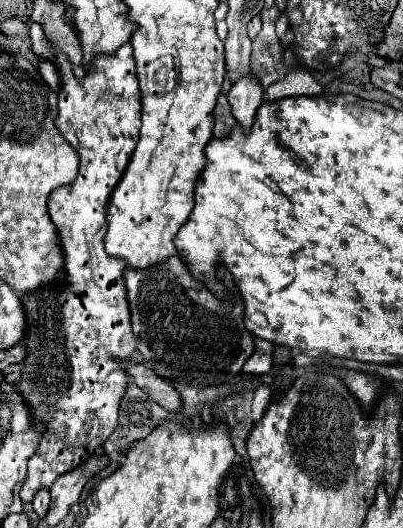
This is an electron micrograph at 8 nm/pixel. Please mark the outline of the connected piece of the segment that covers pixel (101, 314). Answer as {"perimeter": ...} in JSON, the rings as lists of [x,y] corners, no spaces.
{"perimeter":[[[45,36],[45,42],[55,52],[55,68],[61,78],[59,96],[59,118],[57,126],[65,134],[67,142],[79,154],[79,176],[67,186],[59,186],[51,192],[47,208],[53,224],[59,230],[59,240],[65,250],[65,270],[69,284],[63,290],[39,290],[37,294],[23,296],[23,306],[27,314],[27,358],[21,368],[21,380],[17,388],[23,392],[27,404],[33,408],[33,418],[41,430],[41,442],[29,460],[29,470],[25,484],[21,488],[21,500],[31,502],[39,488],[51,488],[57,476],[73,470],[81,462],[89,460],[93,452],[103,446],[103,442],[113,434],[117,426],[119,402],[127,390],[129,378],[117,358],[131,358],[135,352],[135,336],[129,324],[129,304],[127,292],[123,288],[125,262],[121,258],[111,258],[103,248],[103,236],[107,230],[105,210],[107,200],[123,176],[123,170],[133,156],[139,140],[141,128],[141,92],[137,70],[133,62],[133,46],[123,44],[113,54],[97,54],[91,60],[89,70],[83,78],[75,78],[73,64],[57,44]]]}

